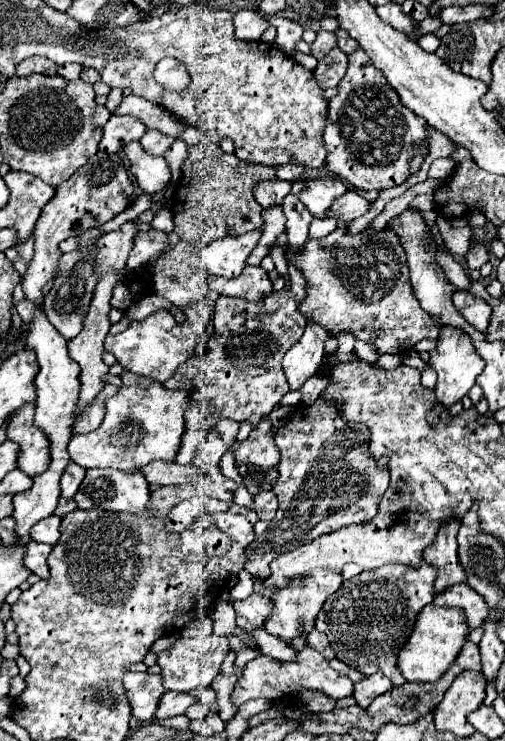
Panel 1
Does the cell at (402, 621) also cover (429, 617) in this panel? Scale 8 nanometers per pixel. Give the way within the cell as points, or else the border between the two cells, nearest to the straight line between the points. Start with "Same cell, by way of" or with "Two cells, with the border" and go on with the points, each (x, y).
Two cells, with the border (408, 682), (399, 671), (397, 665), (398, 656), (413, 632), (413, 627), (419, 613), (423, 610), (423, 607), (433, 602)

